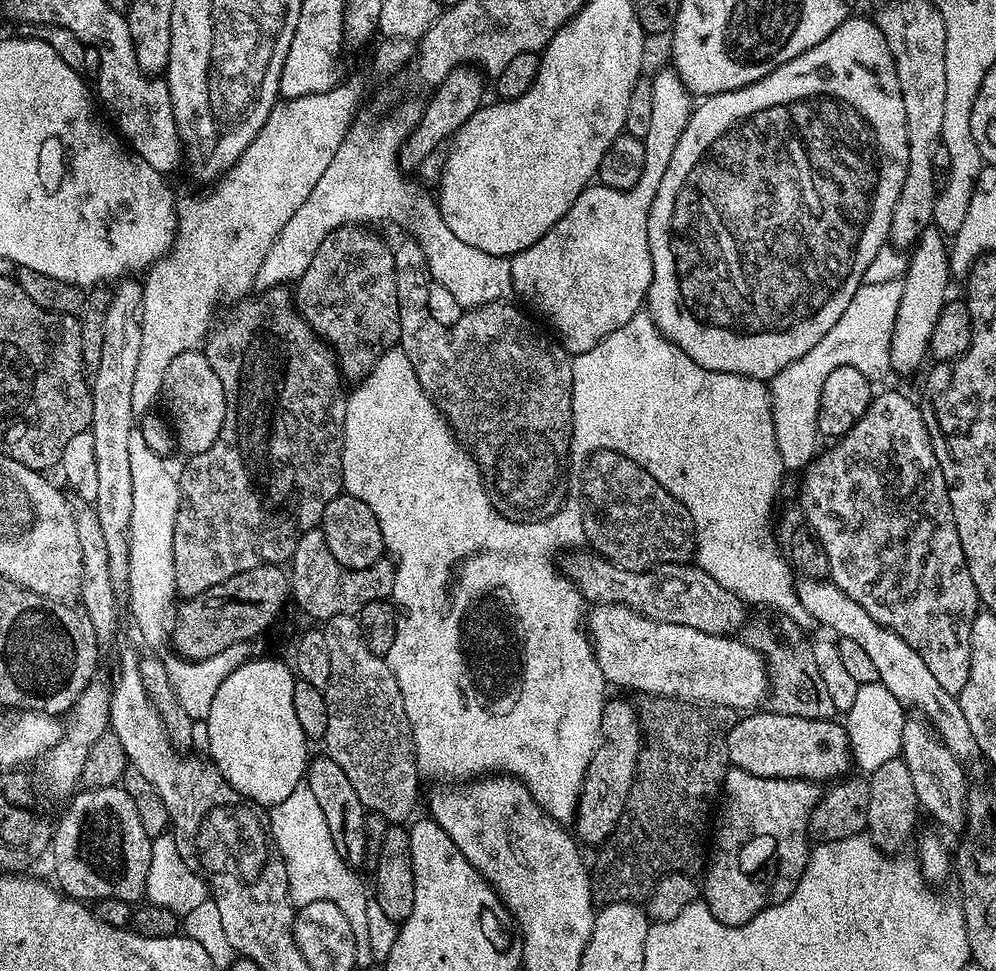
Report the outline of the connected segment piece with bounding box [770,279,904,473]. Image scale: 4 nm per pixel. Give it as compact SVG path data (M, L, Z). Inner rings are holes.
M903 279L896 281L875 283L874 285L861 284L860 289L850 298L850 306L842 310L842 318L822 334L822 342L818 346L806 350L802 358L790 362L777 376L770 381L772 393L772 417L774 418L774 438L778 442L780 463L785 469L799 473L808 467L818 455L816 440L818 441L818 402L822 398L822 382L838 366L854 366L854 370L862 370L870 378L877 378L891 369L890 338L894 334L894 318L898 318L898 302L902 302Z

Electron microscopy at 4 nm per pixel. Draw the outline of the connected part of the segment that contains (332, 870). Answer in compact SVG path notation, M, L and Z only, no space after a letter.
M300 783L286 802L271 805L267 817L272 841L284 859L288 896L293 905L301 908L310 902L334 902L334 906L346 914L346 922L350 922L357 942L364 942L368 936L369 893L368 896L364 893L363 882L352 873L355 871L348 861L338 854L330 826L326 826L326 814L322 814L322 806L318 806L318 798L314 798L307 783Z

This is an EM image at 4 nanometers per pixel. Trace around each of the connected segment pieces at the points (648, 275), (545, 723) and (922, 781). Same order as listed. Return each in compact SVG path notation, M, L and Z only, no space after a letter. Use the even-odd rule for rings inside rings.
M665 66L661 72L651 73L650 79L652 116L650 130L646 130L643 139L646 162L642 178L638 178L638 182L634 182L630 190L605 188L599 182L584 188L582 194L578 194L574 206L566 210L563 218L550 231L542 234L542 238L538 238L534 246L511 257L513 293L525 300L523 303L547 325L551 335L559 340L561 346L573 358L586 354L586 350L594 350L594 346L598 346L602 338L626 326L626 322L630 322L634 314L642 311L648 298L648 287L652 281L652 259L648 241L650 210L654 206L654 198L658 195L658 185L662 183L662 178L666 174L666 166L670 166L674 146L678 146L678 138L682 138L682 130L686 130L694 107L693 93L688 91L675 68Z
M414 366L410 368L378 368L372 373L372 378L367 384L351 389L348 396L348 405L346 406L346 422L344 423L344 449L342 450L342 485L343 491L347 495L354 498L362 498L362 502L366 502L366 506L370 506L370 510L374 510L374 518L378 518L378 526L384 535L384 547L393 557L395 557L396 573L394 574L394 586L391 594L391 603L396 605L396 633L394 634L394 646L390 646L387 654L388 665L394 674L394 678L398 682L398 690L402 690L402 702L408 711L408 721L412 727L412 741L416 747L416 766L420 769L425 777L433 776L436 782L467 782L477 779L485 774L503 774L505 776L515 776L521 780L530 790L532 797L538 802L538 806L542 806L542 810L546 814L550 814L556 820L568 822L575 817L576 803L580 800L580 791L582 790L582 782L586 770L590 766L590 758L594 754L594 750L600 744L600 727L602 726L602 710L604 707L600 704L600 698L606 693L606 681L602 670L596 662L596 655L592 651L592 642L589 633L586 631L586 601L577 590L575 584L564 575L559 567L552 565L552 555L555 552L563 553L565 550L576 550L585 543L584 539L584 509L579 499L565 499L556 513L548 516L544 520L530 520L521 522L506 518L492 505L492 499L488 496L488 490L484 487L484 479L480 477L480 467L476 465L476 460L471 452L456 439L456 433L452 427L448 425L448 420L442 415L440 409L436 406L436 401L431 400L426 394L426 390L422 390L422 386L418 382L418 376Z
M908 718L902 727L902 740L899 755L910 770L914 781L914 794L917 805L924 808L944 828L963 829L968 819L968 790L970 781L964 777L965 765L948 747L940 741L932 725L923 718Z

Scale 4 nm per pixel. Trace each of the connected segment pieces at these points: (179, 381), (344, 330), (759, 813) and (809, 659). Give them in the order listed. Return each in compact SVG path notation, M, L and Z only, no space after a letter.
M199 349L183 351L182 354L171 359L163 375L161 395L163 401L166 400L166 408L169 412L167 415L173 428L173 435L177 440L177 447L180 450L183 449L188 456L205 453L218 438L218 432L222 428L222 423L225 422L226 402L222 382L219 381L218 374L215 374L213 366L210 365L209 359L206 358L203 351Z
M343 224L326 238L310 266L294 284L294 303L300 316L316 335L325 342L333 342L341 352L345 372L359 375L367 371L380 352L396 337L396 309L398 309L398 282L396 281L396 253L371 227L362 224Z
M729 767L722 785L725 800L716 849L711 849L710 863L702 876L703 903L718 922L740 928L762 910L790 898L808 865L808 819L822 795L816 788L810 780L758 778Z
M772 618L747 629L746 642L754 651L762 653L768 666L770 677L770 708L773 712L801 716L811 720L831 720L837 715L834 702L830 702L830 694L822 682L822 674L818 674L818 662L814 662L813 641L807 640L805 629L799 628L794 621L787 618Z

